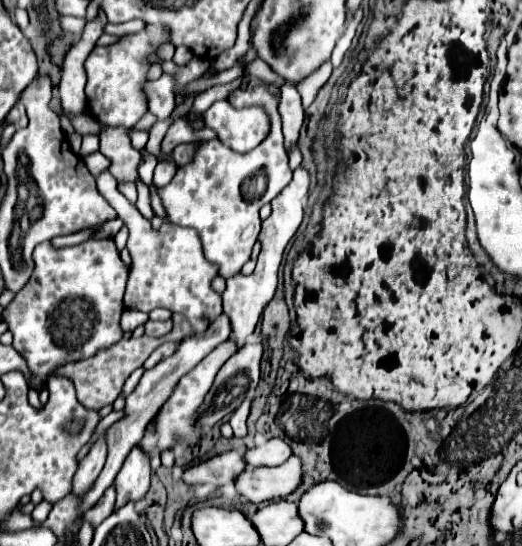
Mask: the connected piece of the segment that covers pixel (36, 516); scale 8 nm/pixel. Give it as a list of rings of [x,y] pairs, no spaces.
[[[42,500],[38,505],[35,506],[31,515],[35,521],[37,521],[38,523],[42,523],[47,518],[51,508],[51,503]]]

